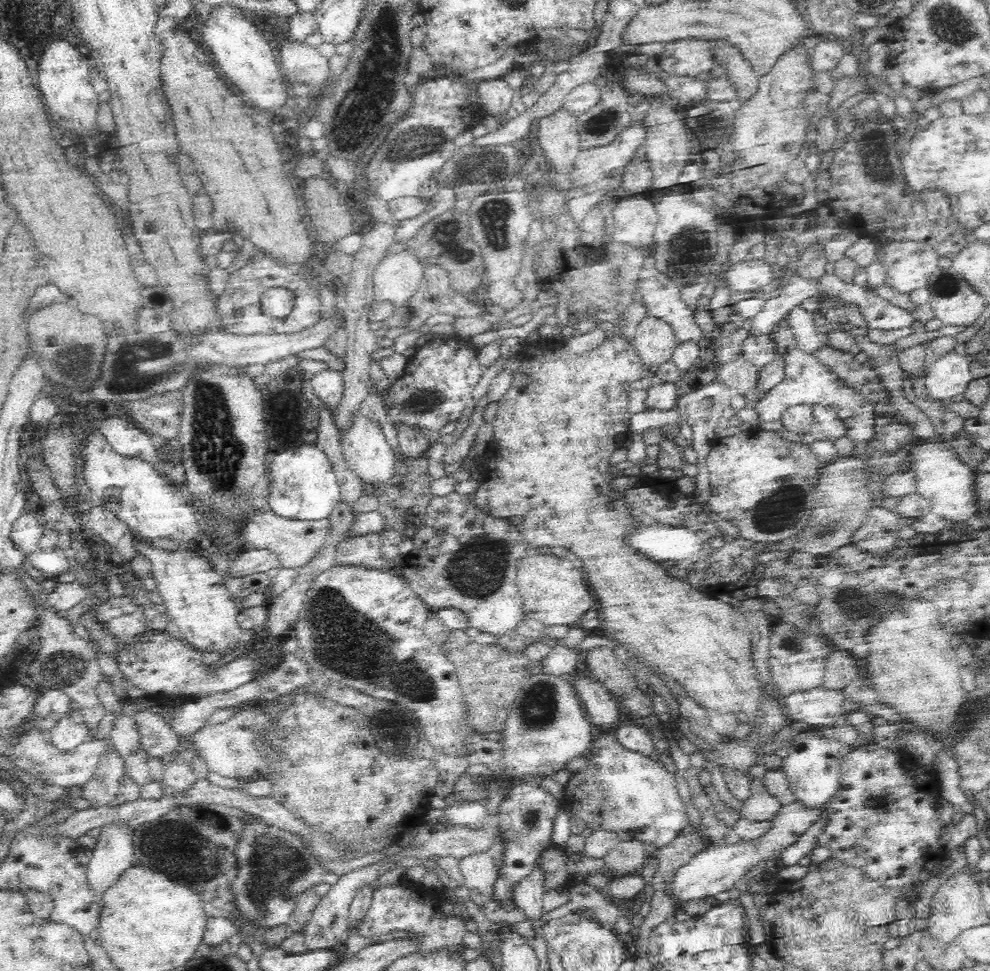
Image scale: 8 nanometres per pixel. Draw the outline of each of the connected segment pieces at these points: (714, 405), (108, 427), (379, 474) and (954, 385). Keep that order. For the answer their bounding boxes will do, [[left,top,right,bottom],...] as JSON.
[[674,380,734,460],[100,415,159,464],[340,410,396,489],[923,350,974,404]]

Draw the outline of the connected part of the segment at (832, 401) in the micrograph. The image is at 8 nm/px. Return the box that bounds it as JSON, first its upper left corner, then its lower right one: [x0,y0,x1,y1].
[754,318,876,446]

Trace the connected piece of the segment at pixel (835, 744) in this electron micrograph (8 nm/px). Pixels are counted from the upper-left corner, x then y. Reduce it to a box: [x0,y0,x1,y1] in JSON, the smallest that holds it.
[782,729,852,811]

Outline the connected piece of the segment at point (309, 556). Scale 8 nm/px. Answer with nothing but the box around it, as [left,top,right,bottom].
[242,510,330,570]

